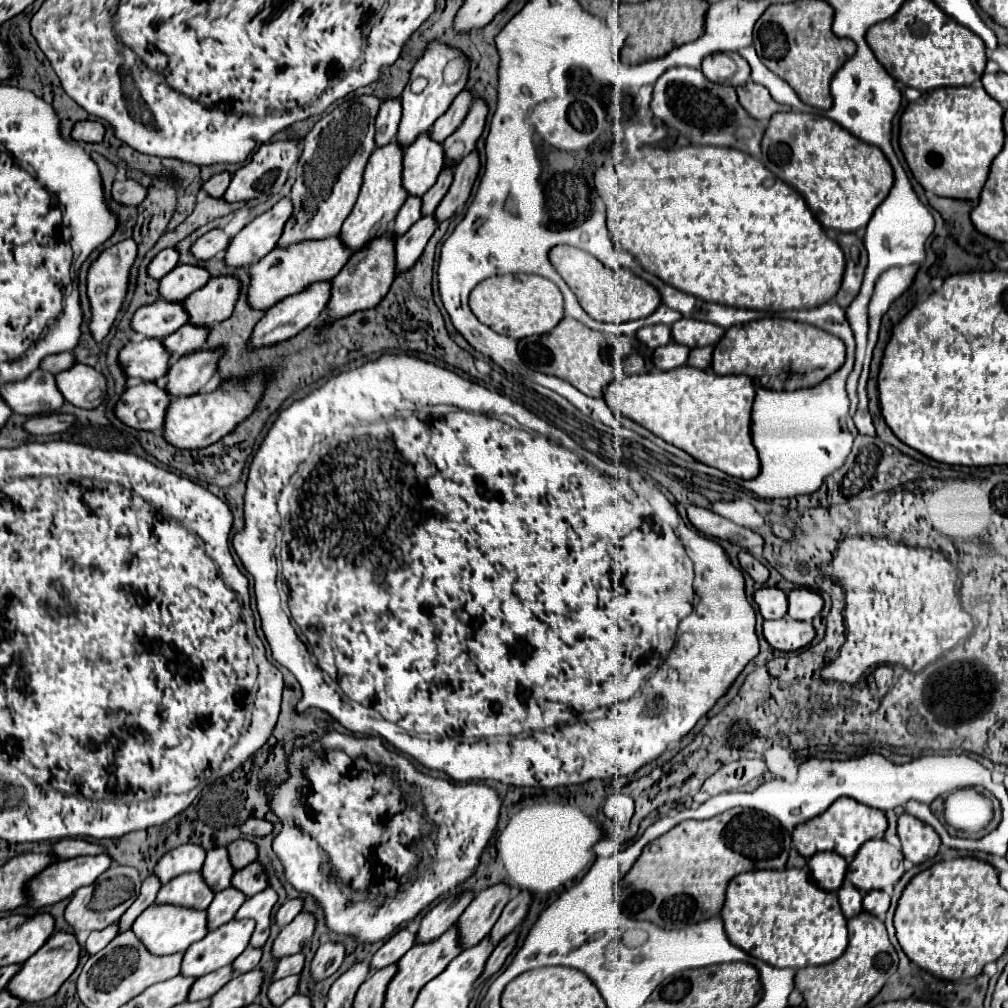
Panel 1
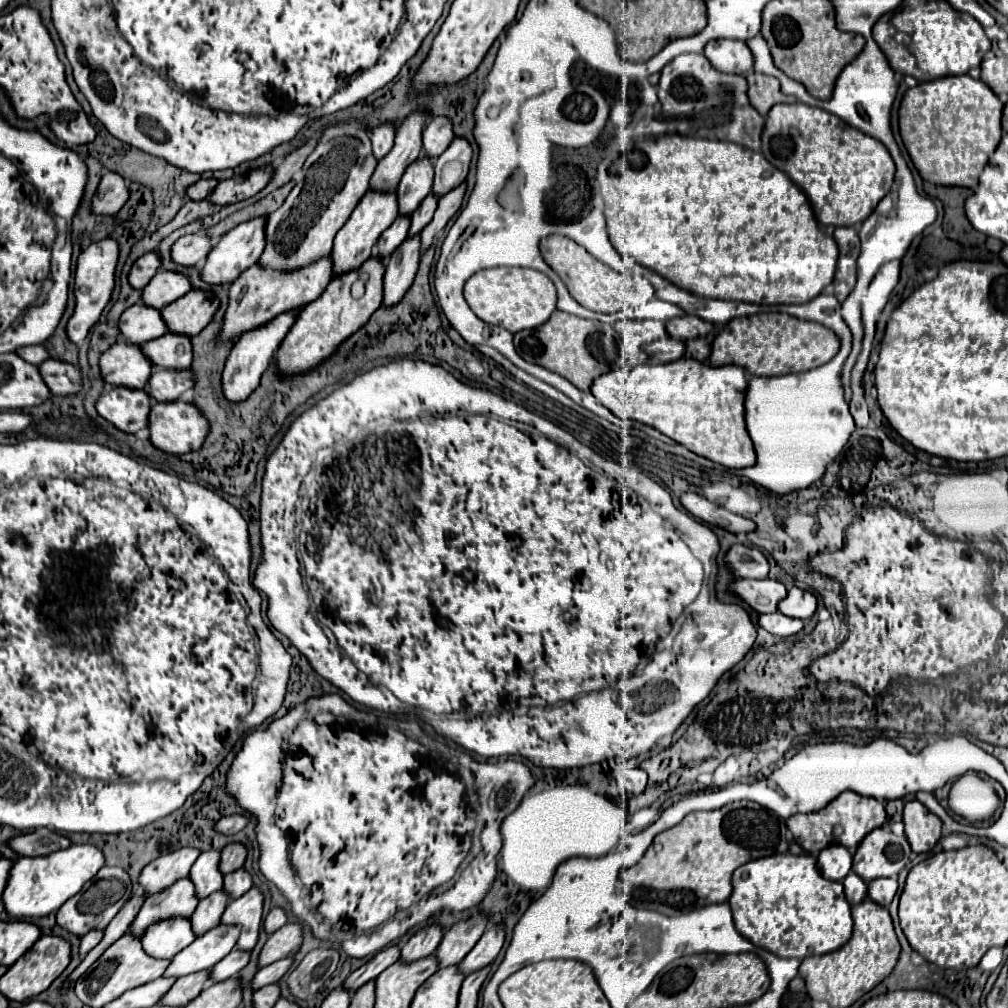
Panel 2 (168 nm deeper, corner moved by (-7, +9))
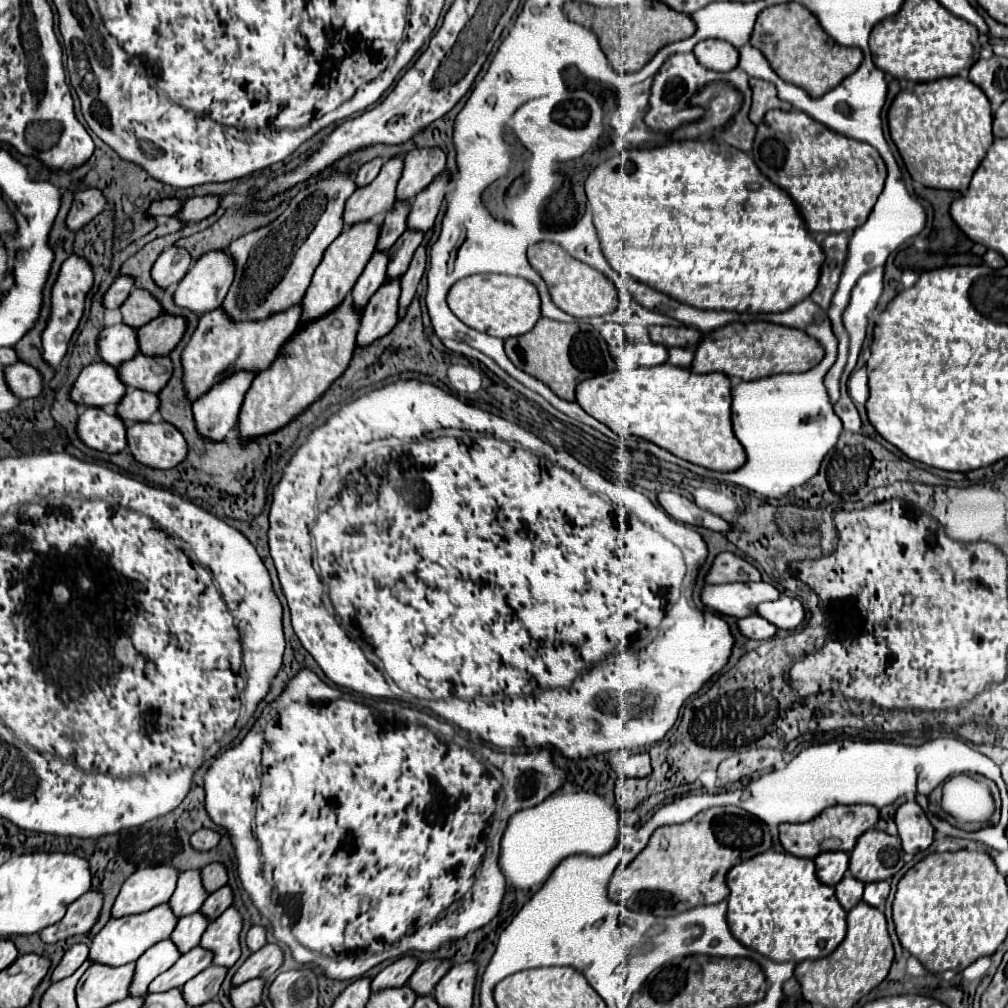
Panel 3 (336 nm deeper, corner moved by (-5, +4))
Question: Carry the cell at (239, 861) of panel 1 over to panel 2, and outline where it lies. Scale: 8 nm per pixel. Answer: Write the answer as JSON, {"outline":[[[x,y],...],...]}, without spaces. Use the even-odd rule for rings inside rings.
{"outline":[[[228,843],[222,849],[222,859],[220,859],[220,871],[226,875],[230,871],[240,869],[246,863],[248,849],[242,843]]]}

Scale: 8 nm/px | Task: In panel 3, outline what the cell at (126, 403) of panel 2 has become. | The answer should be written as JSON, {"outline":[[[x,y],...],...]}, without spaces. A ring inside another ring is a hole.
{"outline":[[[86,408],[80,412],[78,422],[76,422],[76,434],[78,434],[82,444],[86,444],[88,448],[98,450],[98,452],[116,454],[116,452],[122,452],[126,448],[126,426],[124,426],[124,422],[116,414],[106,414],[104,410],[98,410],[98,408]]]}

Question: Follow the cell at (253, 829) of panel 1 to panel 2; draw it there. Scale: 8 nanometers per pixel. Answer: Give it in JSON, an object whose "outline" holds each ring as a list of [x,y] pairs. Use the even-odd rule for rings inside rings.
{"outline":[[[230,815],[230,817],[222,817],[216,823],[216,831],[224,833],[224,835],[234,835],[238,831],[242,831],[248,825],[248,817],[246,815]]]}

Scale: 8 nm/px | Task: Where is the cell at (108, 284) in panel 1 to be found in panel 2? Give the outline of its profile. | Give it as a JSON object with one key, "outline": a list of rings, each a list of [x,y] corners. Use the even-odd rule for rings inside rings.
{"outline":[[[102,239],[98,243],[92,243],[88,249],[80,253],[76,263],[76,275],[74,275],[76,309],[68,321],[68,339],[72,343],[82,343],[88,337],[90,329],[98,323],[104,307],[110,303],[112,291],[114,291],[114,275],[116,275],[118,257],[120,257],[120,245],[114,239]]]}

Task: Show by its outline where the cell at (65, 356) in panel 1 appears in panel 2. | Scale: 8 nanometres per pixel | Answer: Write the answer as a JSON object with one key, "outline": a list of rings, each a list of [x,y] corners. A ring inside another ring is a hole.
{"outline":[[[34,345],[34,347],[24,347],[24,349],[18,349],[16,351],[22,359],[26,359],[28,363],[34,363],[34,365],[40,365],[44,363],[44,359],[50,359],[50,353],[44,345]]]}

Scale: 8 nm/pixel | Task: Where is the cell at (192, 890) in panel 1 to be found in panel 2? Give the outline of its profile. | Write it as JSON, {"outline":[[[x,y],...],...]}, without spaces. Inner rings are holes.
{"outline":[[[188,877],[178,879],[172,887],[158,891],[156,895],[150,895],[144,901],[138,917],[134,919],[128,931],[134,933],[136,937],[142,937],[146,927],[152,925],[154,921],[168,917],[190,917],[192,911],[196,911],[198,903],[200,899],[196,899],[196,889],[192,887],[192,879]]]}

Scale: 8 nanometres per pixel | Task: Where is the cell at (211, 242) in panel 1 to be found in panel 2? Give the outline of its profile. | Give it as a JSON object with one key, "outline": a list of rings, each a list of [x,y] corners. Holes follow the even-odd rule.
{"outline":[[[206,231],[184,235],[174,243],[172,259],[180,265],[194,267],[194,265],[200,265],[208,257],[210,249],[212,249],[212,239],[208,237]]]}

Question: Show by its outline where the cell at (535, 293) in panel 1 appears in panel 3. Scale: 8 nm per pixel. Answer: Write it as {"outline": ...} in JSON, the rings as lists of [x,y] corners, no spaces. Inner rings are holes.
{"outline":[[[474,274],[458,280],[448,292],[448,308],[462,320],[466,326],[496,336],[496,338],[512,338],[530,332],[540,318],[540,296],[534,284],[516,276],[502,274]]]}

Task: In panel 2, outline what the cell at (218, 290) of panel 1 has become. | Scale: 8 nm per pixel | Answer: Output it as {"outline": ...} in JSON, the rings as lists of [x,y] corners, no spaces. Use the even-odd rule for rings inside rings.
{"outline":[[[192,289],[184,297],[164,307],[162,317],[172,333],[184,333],[194,337],[214,319],[218,307],[220,299],[214,297],[210,291]]]}

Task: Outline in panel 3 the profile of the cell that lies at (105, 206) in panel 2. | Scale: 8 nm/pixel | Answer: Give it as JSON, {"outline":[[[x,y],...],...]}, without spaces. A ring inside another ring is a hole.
{"outline":[[[84,190],[74,196],[72,208],[66,216],[66,226],[70,230],[78,230],[88,224],[96,214],[100,214],[106,206],[106,198],[100,190]]]}

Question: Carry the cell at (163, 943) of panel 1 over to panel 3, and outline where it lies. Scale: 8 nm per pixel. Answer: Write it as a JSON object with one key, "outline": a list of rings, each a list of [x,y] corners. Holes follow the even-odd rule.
{"outline":[[[162,940],[148,948],[138,960],[134,970],[134,980],[130,984],[130,996],[144,996],[148,994],[148,984],[168,970],[180,958],[178,948],[170,940]]]}

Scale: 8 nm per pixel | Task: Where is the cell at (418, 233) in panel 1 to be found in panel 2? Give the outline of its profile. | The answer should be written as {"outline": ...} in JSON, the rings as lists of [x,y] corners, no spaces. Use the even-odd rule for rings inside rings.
{"outline":[[[420,235],[406,239],[388,259],[386,259],[386,275],[384,275],[384,303],[394,305],[408,291],[418,271],[418,263],[422,257]]]}

